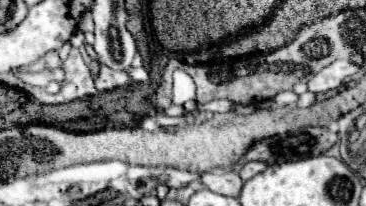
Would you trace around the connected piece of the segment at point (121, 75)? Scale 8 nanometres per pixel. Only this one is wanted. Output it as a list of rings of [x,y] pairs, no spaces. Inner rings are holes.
[[[101,65],[101,73],[99,73],[99,79],[95,79],[95,87],[99,91],[105,91],[105,89],[117,89],[117,87],[123,87],[131,81],[129,73],[125,71],[111,71],[109,67],[103,67]]]

